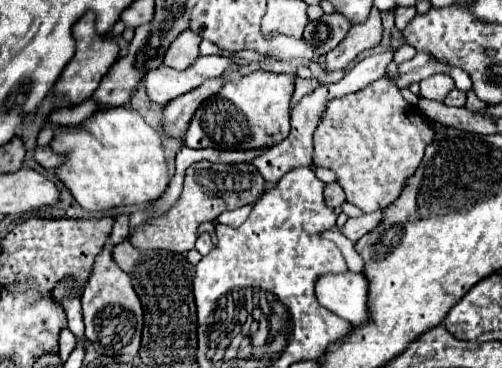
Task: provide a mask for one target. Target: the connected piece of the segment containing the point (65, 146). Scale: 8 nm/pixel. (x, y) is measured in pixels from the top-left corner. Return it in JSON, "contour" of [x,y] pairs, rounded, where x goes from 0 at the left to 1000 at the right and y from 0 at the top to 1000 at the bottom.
{"contour":[[[265,293],[193,299],[157,342],[114,353],[98,397],[110,418],[129,418],[110,478],[177,576],[305,549],[333,516],[337,489],[321,370]]]}

